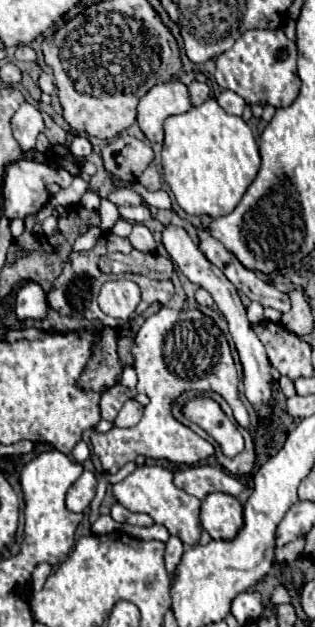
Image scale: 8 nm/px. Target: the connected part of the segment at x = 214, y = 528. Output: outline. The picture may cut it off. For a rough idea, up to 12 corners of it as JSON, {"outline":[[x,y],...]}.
{"outline":[[227,493],[201,505],[201,525],[231,541],[243,527],[243,505]]}

